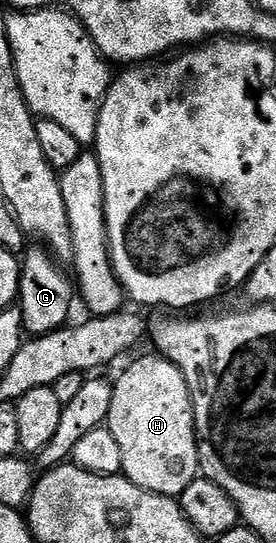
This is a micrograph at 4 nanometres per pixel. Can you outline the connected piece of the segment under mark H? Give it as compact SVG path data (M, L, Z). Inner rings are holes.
M139 358L119 379L113 382L113 404L109 404L109 416L105 429L113 432L113 440L121 448L123 474L133 484L149 492L181 496L189 484L200 477L199 441L195 438L195 417L185 376L168 358Z

